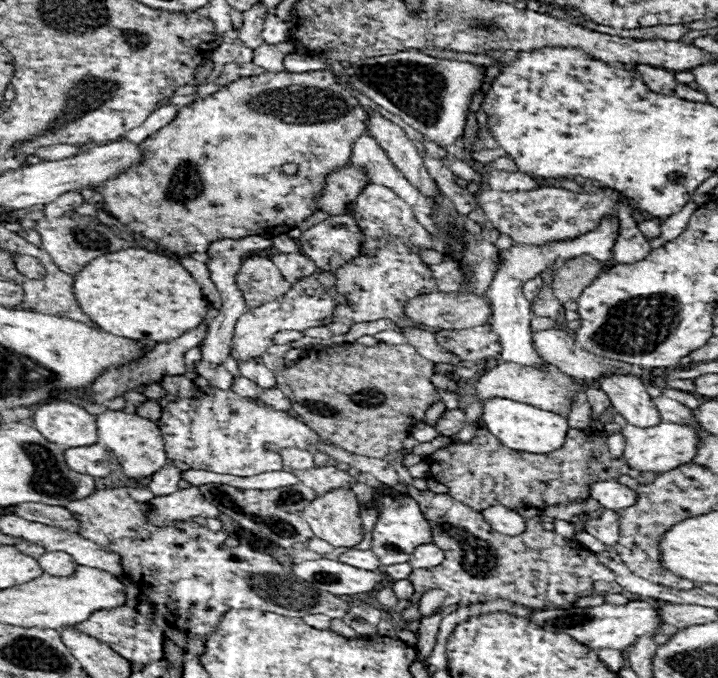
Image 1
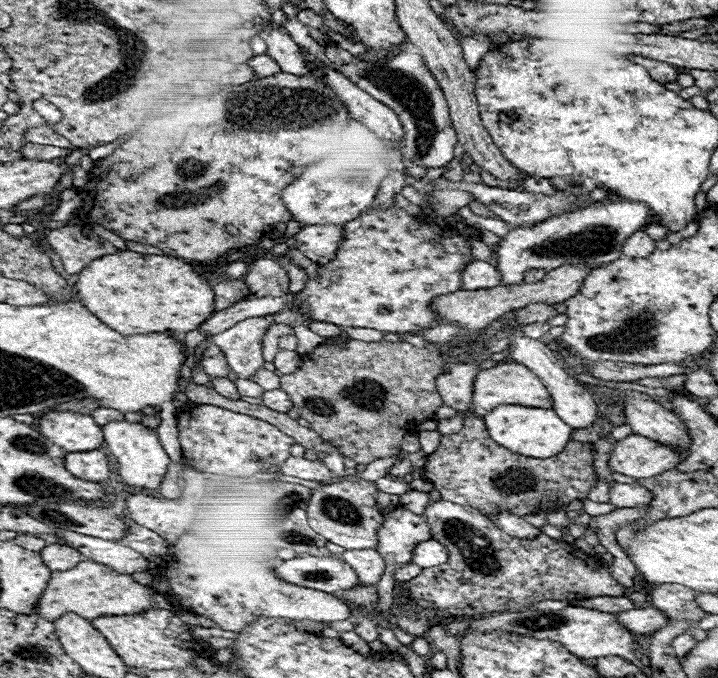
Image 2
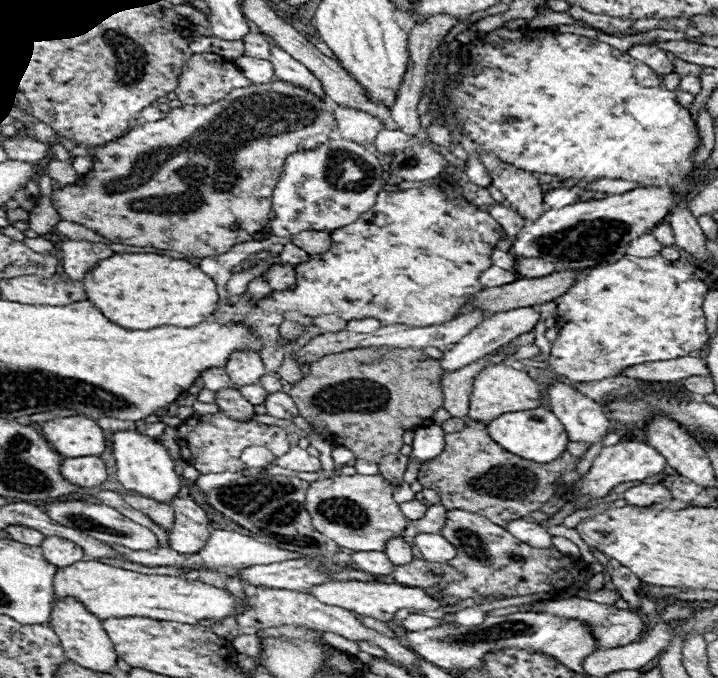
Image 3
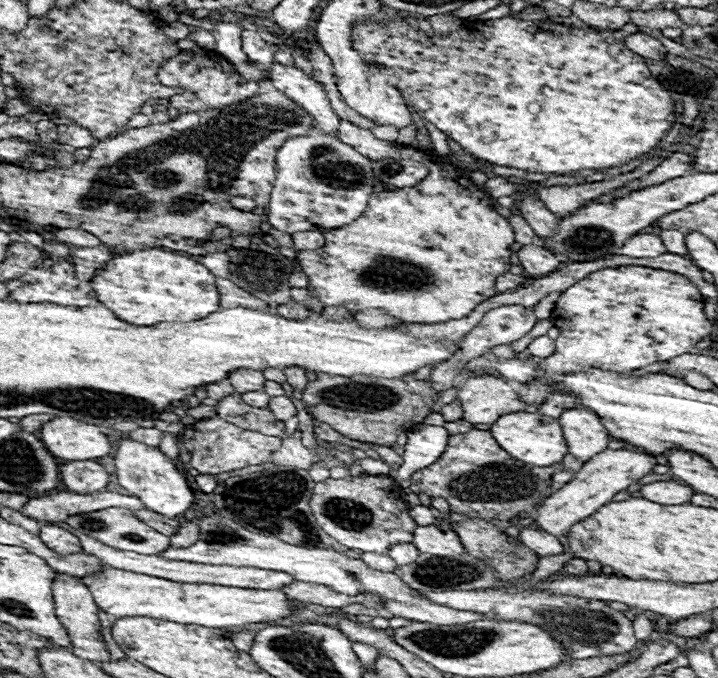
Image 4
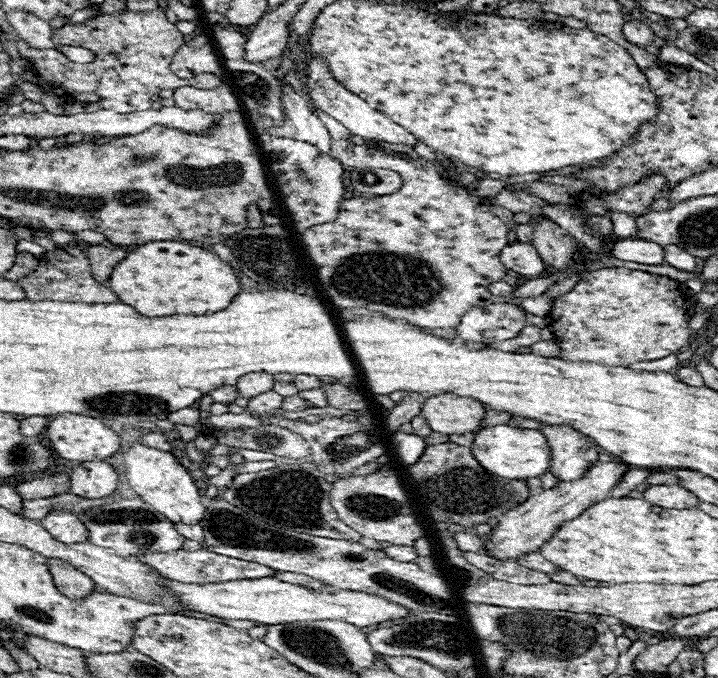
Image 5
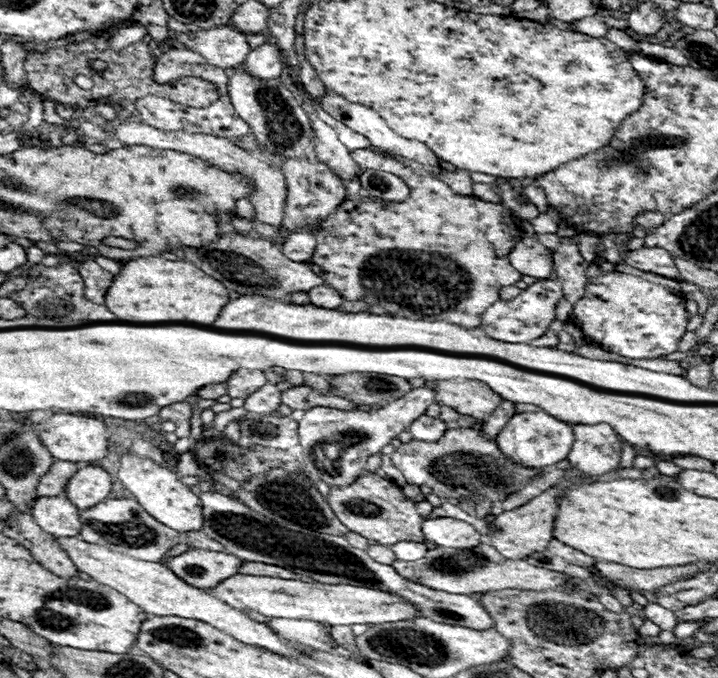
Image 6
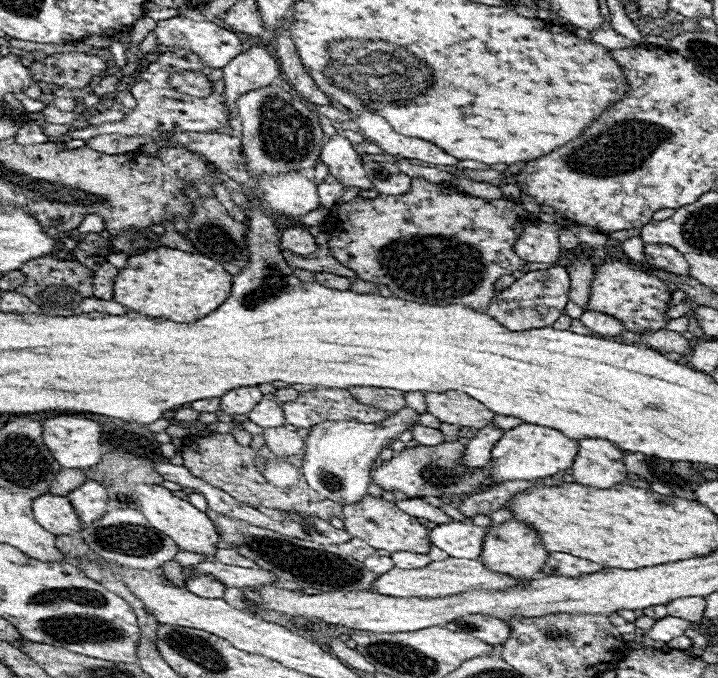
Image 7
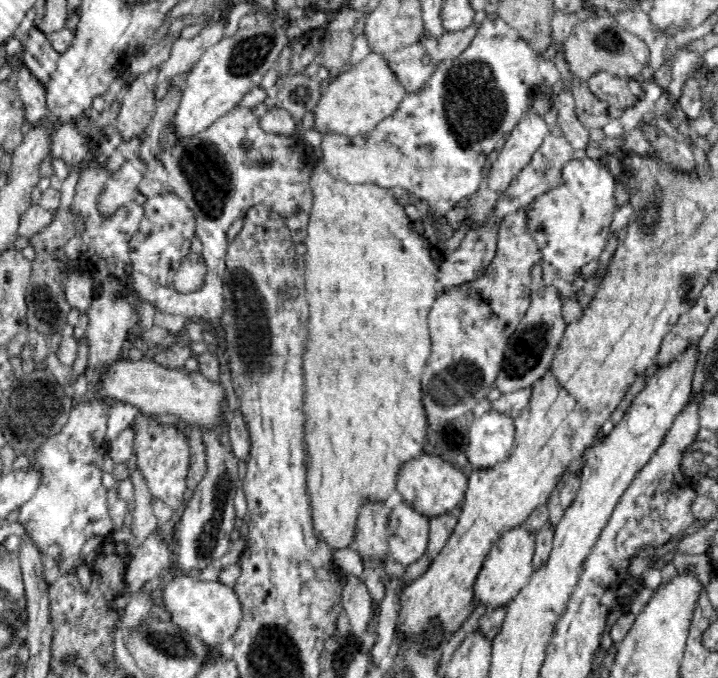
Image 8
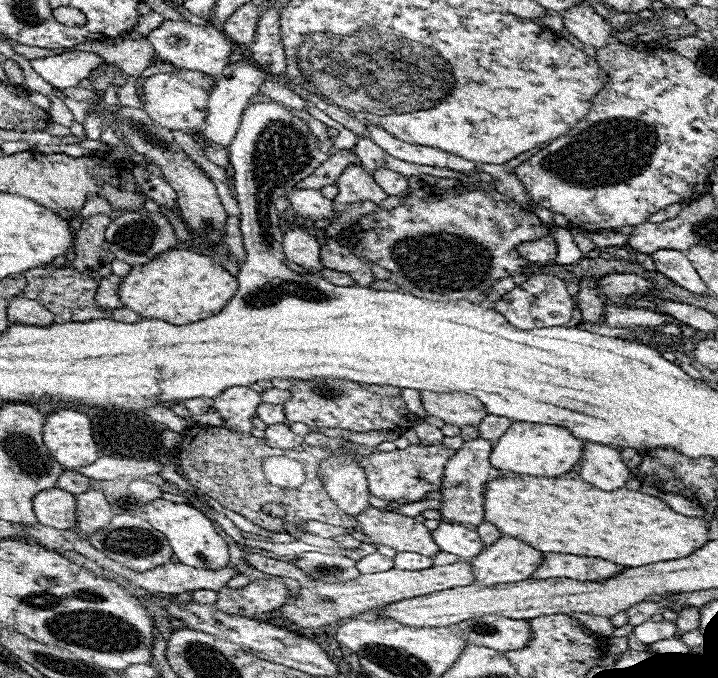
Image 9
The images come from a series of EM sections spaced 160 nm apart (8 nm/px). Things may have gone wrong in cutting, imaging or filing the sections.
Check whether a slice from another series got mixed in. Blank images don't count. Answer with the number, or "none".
8

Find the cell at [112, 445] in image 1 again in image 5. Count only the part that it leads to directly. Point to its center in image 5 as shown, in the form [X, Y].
[156, 477]

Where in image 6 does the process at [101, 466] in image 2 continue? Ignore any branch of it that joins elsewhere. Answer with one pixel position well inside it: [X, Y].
[90, 487]

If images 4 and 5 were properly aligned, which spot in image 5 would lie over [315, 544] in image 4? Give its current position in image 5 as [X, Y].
[329, 538]

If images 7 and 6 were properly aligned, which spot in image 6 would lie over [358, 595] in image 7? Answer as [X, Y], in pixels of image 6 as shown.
[359, 587]

